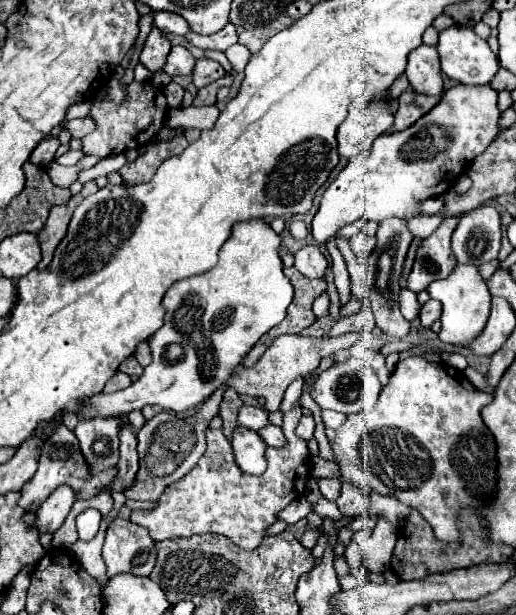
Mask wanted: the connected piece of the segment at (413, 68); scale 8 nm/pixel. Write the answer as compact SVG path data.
M418 46L408 56L406 76L410 80L410 88L424 96L440 96L442 88L442 70L436 46Z

